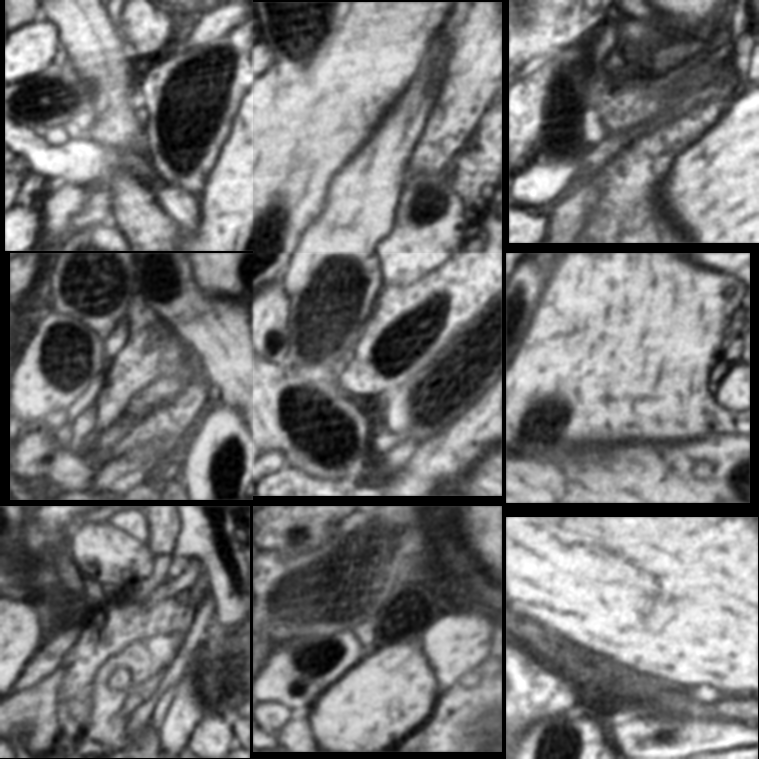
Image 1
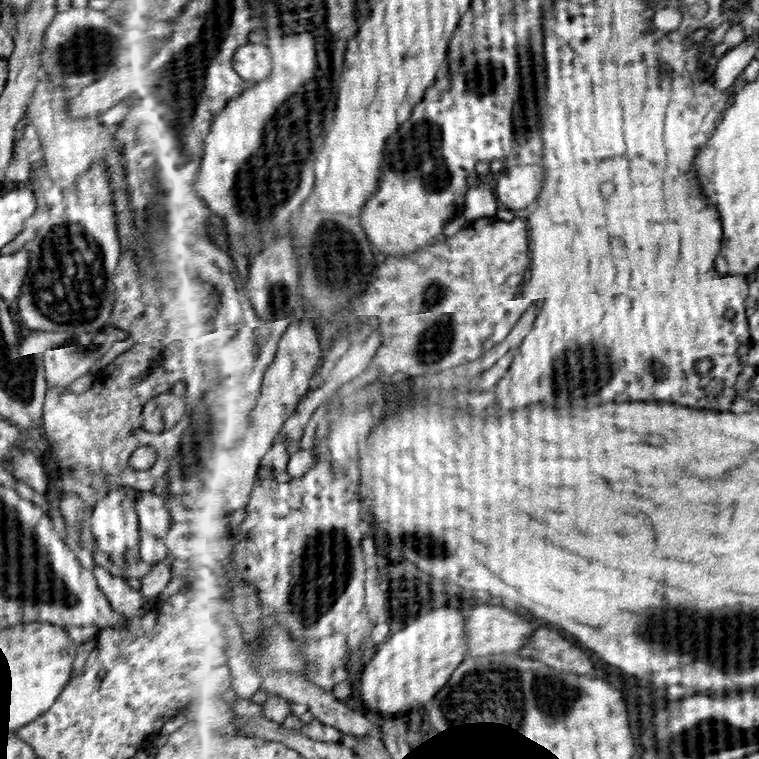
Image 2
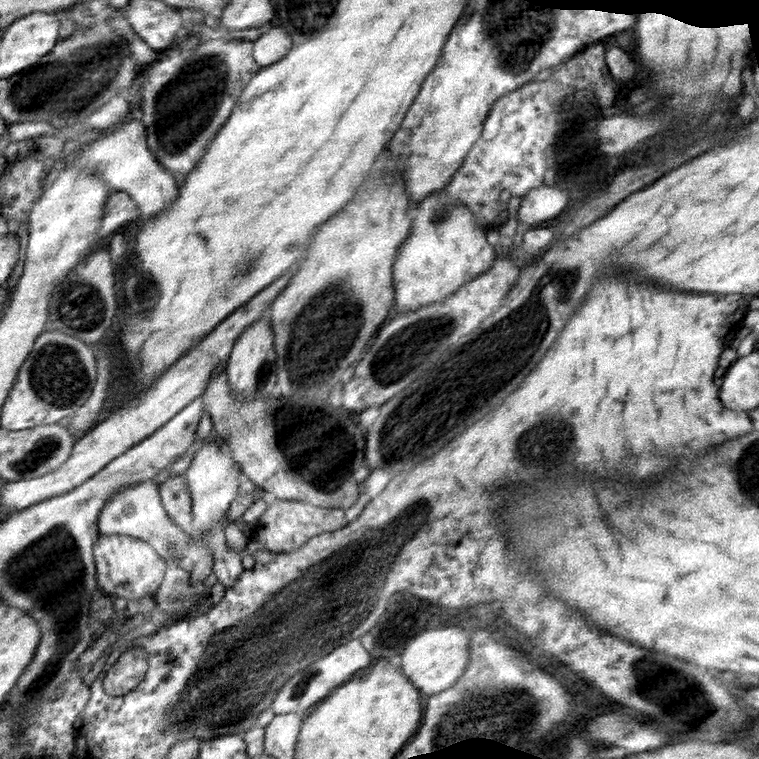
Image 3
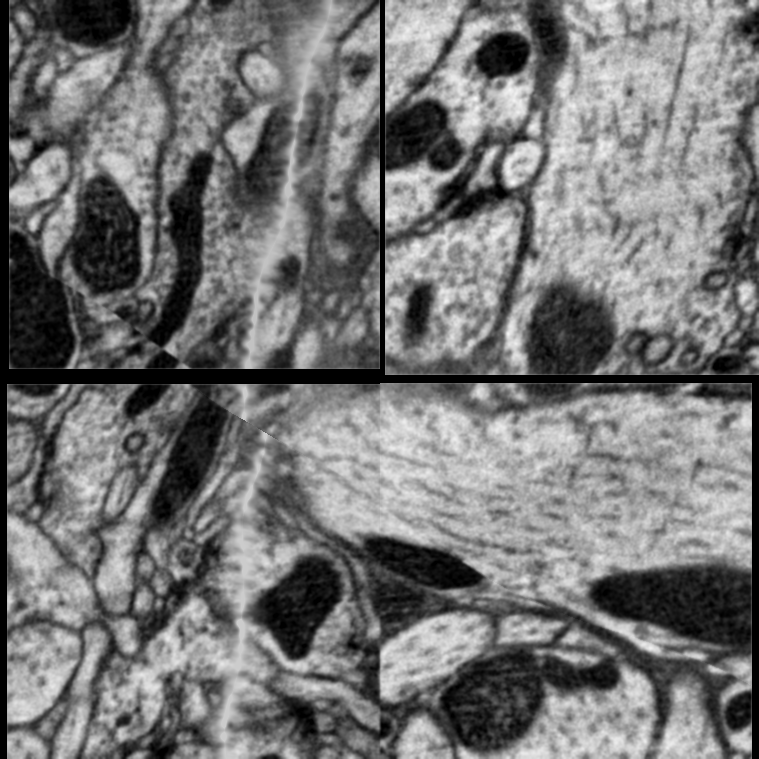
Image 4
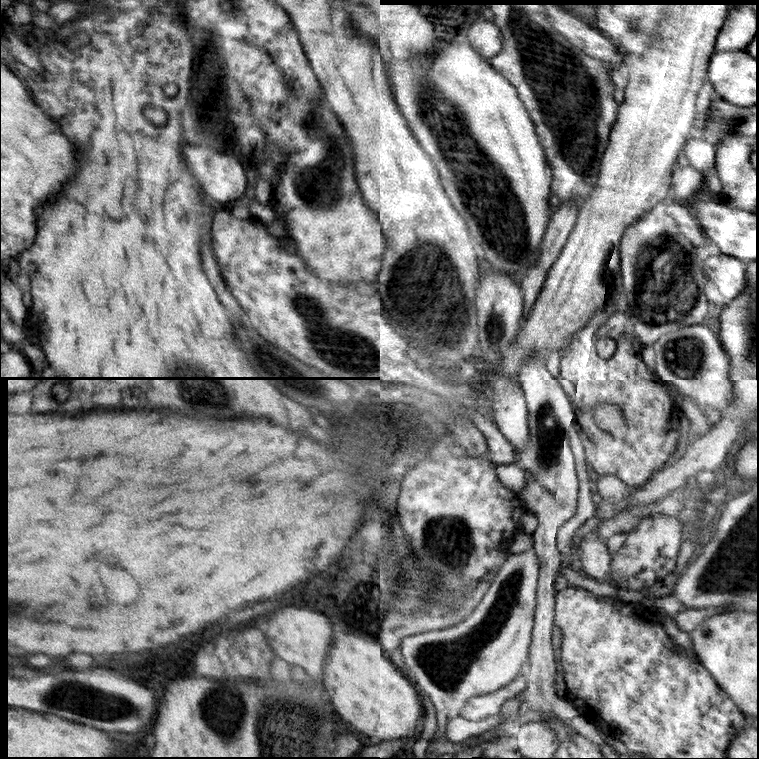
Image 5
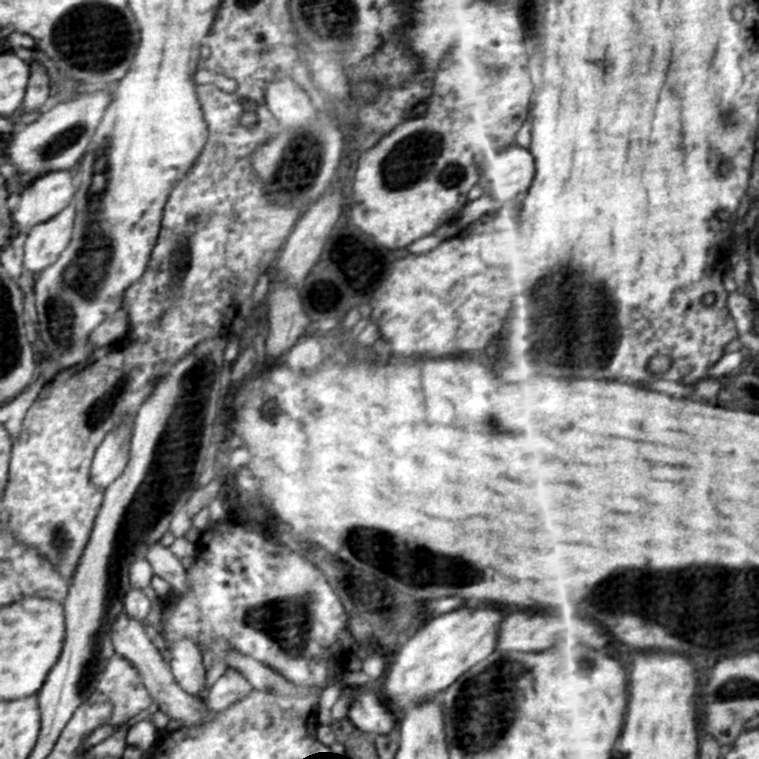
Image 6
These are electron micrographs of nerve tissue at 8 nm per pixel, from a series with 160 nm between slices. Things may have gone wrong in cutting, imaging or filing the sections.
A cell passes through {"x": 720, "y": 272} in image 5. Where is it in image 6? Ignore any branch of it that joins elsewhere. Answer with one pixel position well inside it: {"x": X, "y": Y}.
{"x": 44, "y": 243}

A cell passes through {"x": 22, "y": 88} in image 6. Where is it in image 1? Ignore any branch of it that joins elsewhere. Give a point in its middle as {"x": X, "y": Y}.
{"x": 28, "y": 51}

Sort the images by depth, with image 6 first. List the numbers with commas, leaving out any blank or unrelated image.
6, 4, 2, 5, 1, 3

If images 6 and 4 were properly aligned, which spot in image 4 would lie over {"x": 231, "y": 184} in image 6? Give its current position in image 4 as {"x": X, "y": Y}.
{"x": 223, "y": 165}

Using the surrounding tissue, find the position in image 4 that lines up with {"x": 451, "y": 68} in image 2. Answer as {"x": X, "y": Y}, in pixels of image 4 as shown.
{"x": 467, "y": 50}

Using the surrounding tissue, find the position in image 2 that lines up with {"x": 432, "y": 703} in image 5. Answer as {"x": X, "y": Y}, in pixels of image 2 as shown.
{"x": 329, "y": 695}

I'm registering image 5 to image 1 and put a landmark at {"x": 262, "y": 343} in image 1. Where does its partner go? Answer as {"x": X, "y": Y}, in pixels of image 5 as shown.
{"x": 507, "y": 345}

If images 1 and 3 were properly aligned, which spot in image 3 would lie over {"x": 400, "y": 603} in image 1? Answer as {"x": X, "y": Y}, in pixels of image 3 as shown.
{"x": 393, "y": 611}

